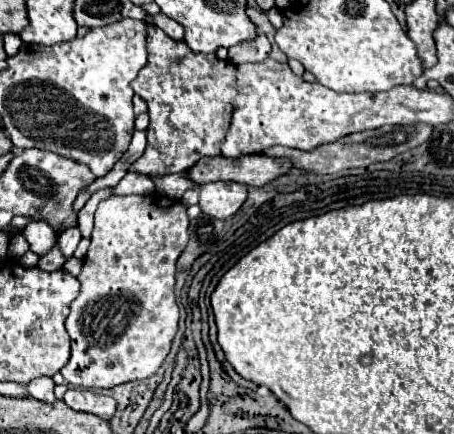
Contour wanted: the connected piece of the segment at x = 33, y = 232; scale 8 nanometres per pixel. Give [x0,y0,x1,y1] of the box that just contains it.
[22,222,54,256]

